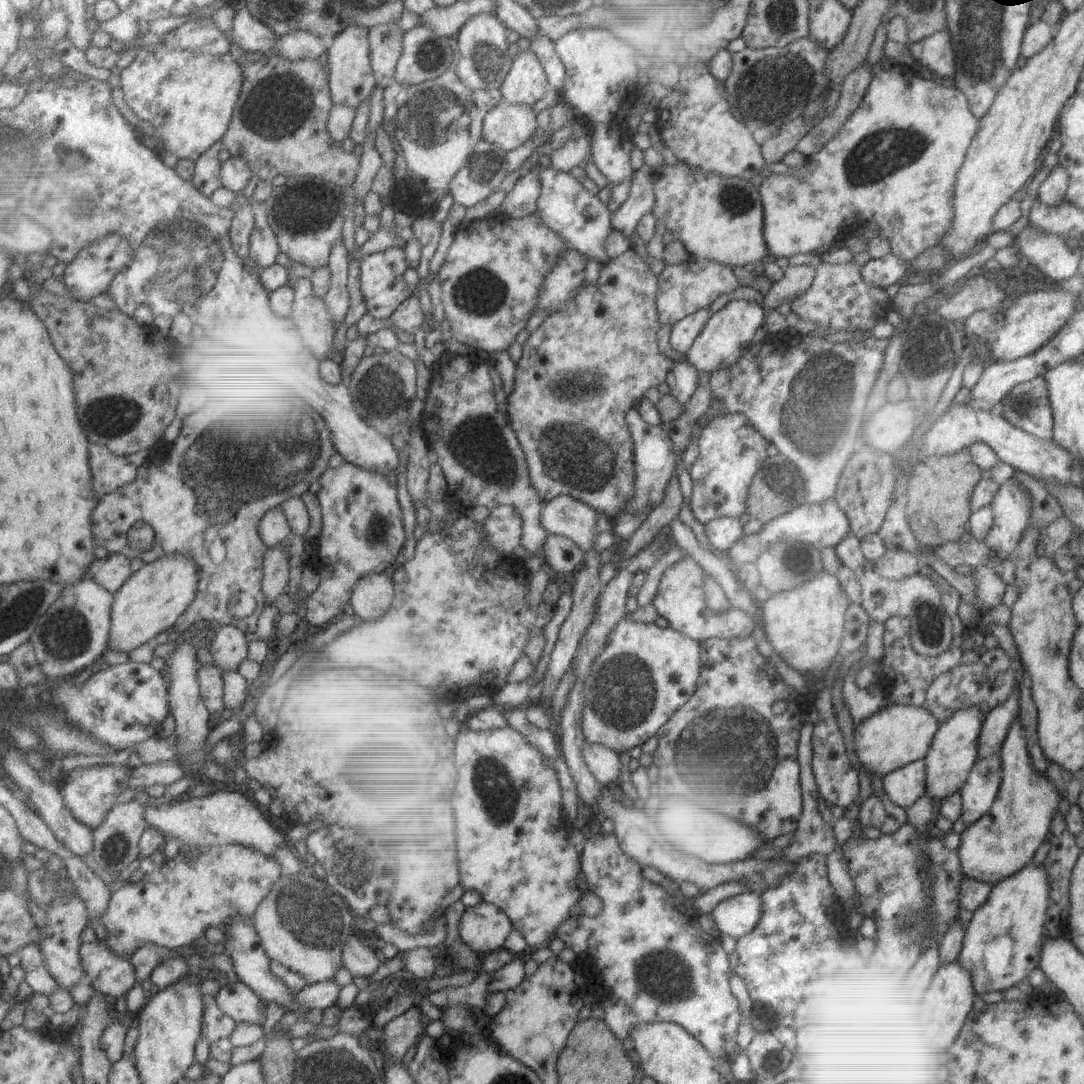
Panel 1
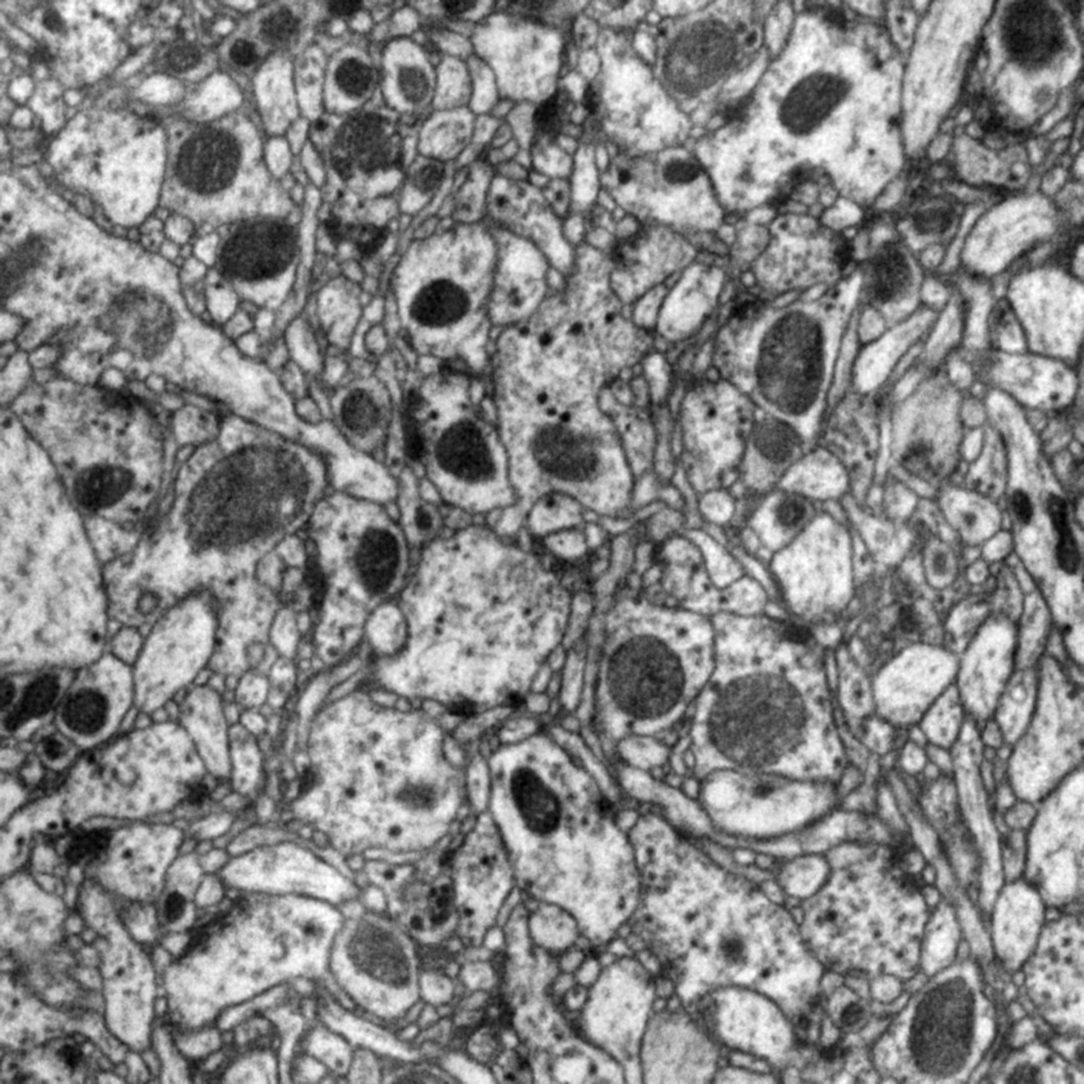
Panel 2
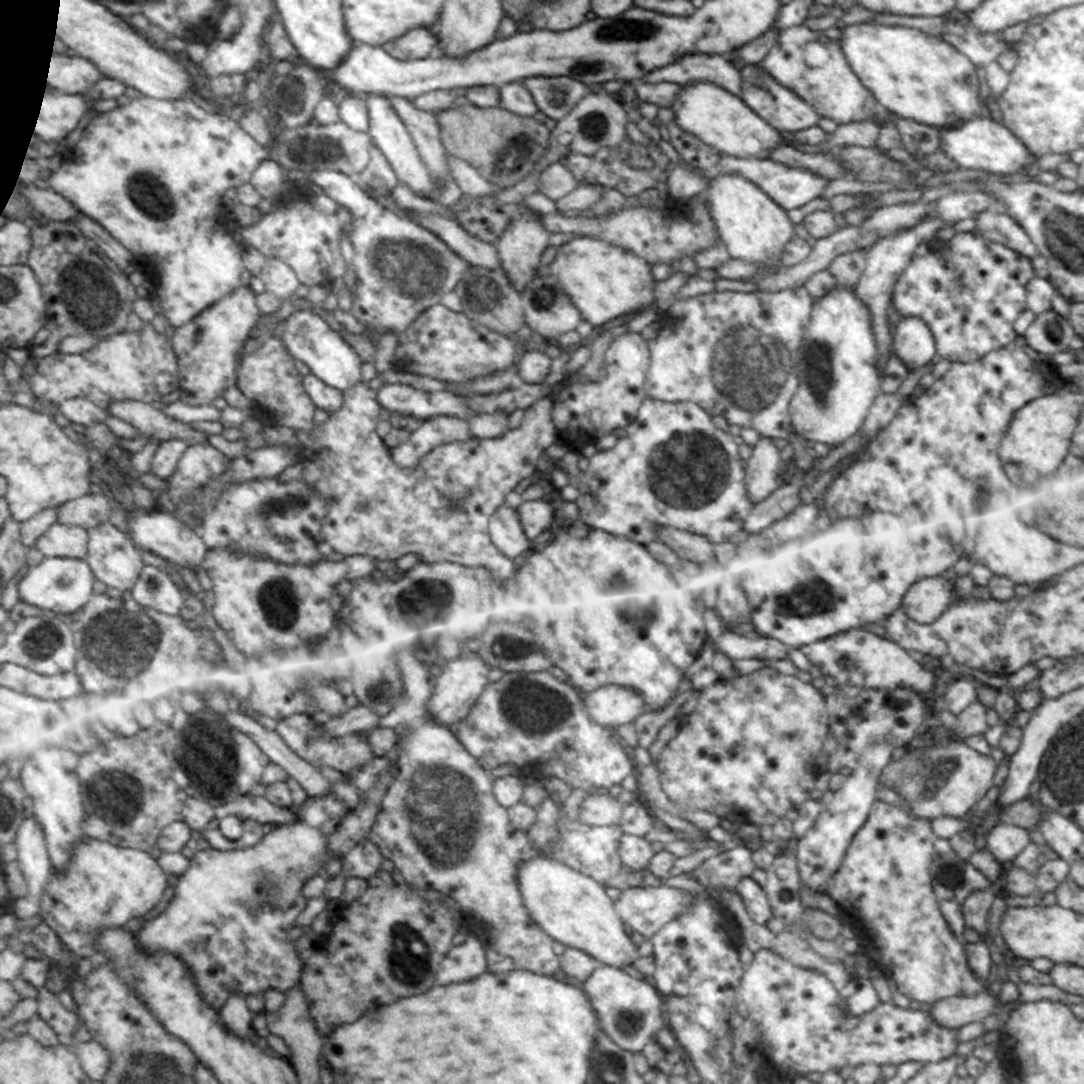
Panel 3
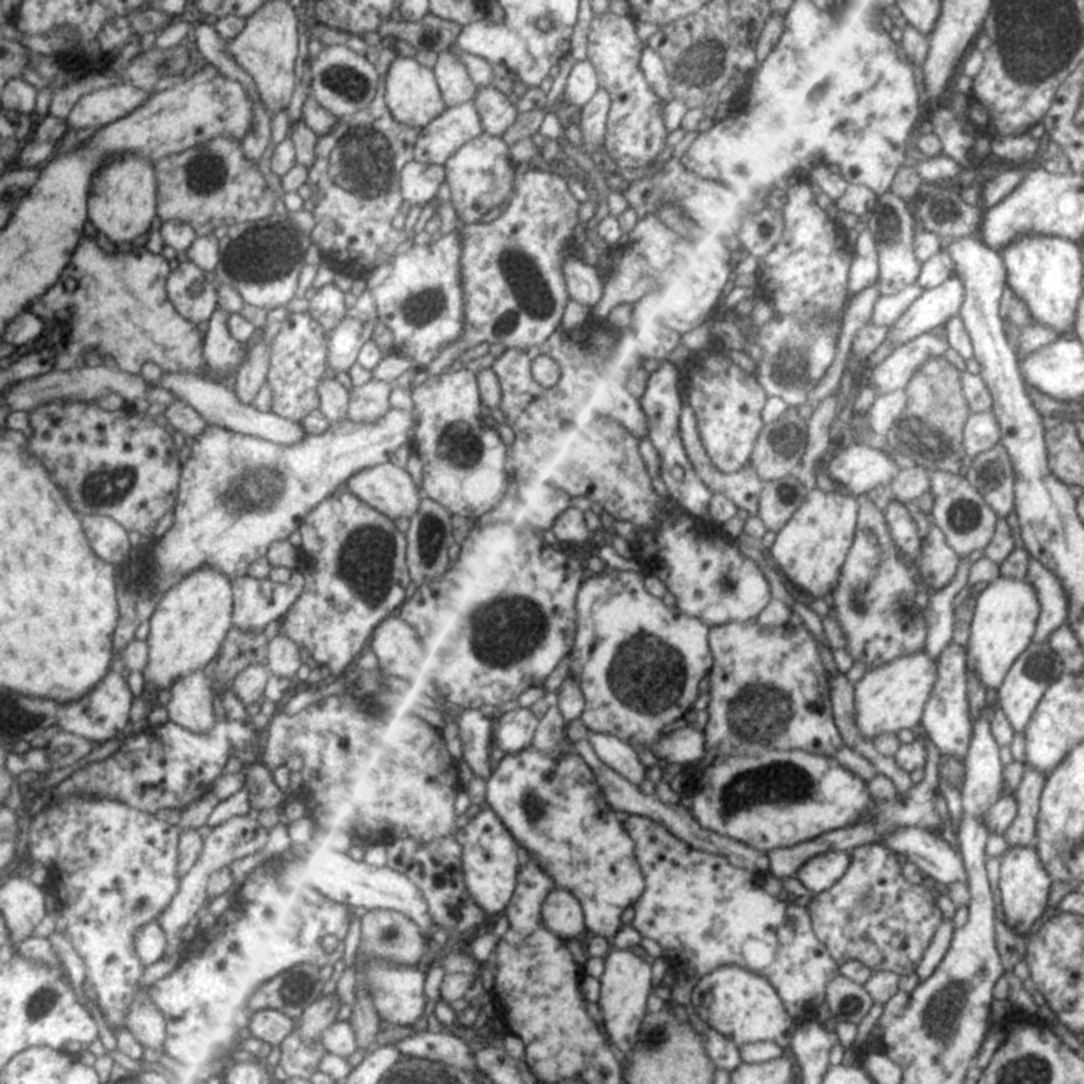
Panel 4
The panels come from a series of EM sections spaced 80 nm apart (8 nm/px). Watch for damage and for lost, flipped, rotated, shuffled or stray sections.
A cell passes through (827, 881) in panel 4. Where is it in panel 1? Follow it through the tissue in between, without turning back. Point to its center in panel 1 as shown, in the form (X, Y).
(736, 916)

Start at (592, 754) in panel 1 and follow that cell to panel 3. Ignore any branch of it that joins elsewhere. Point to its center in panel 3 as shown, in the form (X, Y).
(765, 465)

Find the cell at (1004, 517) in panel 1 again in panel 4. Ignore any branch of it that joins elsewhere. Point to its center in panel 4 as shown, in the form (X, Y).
(992, 472)

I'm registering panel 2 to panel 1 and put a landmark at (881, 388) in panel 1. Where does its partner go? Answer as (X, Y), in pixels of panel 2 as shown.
(851, 334)

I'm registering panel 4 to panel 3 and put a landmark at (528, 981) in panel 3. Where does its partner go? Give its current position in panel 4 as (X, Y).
(101, 611)

